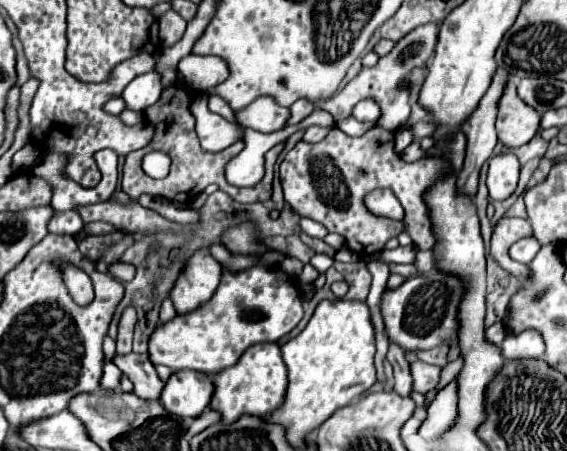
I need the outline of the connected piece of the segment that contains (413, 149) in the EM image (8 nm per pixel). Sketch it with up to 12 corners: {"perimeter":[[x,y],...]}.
{"perimeter":[[418,142],[402,152],[402,160],[414,162],[422,156],[434,156],[436,148],[422,152]]}

